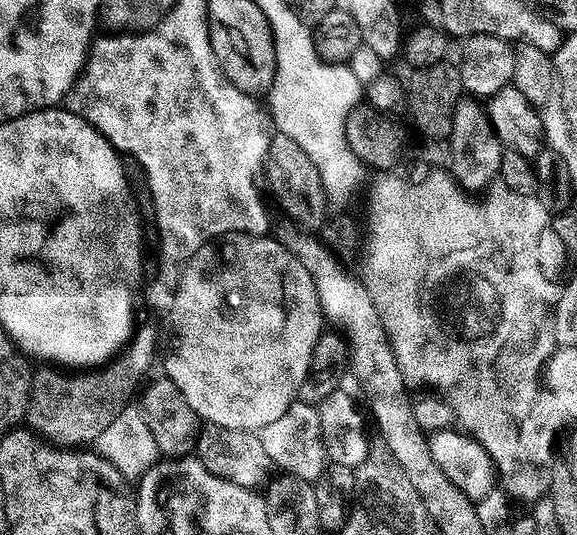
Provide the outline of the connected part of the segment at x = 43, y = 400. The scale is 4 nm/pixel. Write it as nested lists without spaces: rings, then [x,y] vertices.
[[[141,327],[137,328],[125,350],[101,369],[90,369],[85,373],[63,373],[58,369],[35,370],[25,418],[29,430],[59,449],[94,445],[104,429],[133,400],[130,398],[134,390],[136,395],[143,382],[142,374],[154,359],[158,335],[150,327]]]

